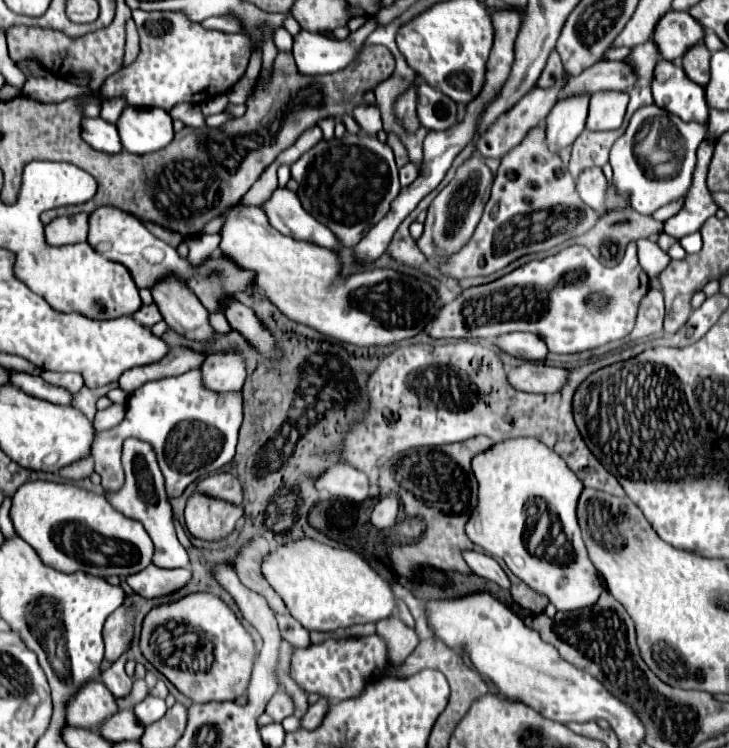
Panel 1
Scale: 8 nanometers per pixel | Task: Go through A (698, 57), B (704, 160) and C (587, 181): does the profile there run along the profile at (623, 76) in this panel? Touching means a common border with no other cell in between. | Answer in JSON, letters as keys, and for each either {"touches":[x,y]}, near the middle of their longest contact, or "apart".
{"A":"apart","B":"apart","C":"apart"}

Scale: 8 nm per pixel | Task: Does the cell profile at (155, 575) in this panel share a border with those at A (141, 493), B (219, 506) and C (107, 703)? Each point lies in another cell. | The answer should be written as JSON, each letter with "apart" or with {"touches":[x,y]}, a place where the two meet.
{"A":{"touches":[168,568]},"B":"apart","C":"apart"}

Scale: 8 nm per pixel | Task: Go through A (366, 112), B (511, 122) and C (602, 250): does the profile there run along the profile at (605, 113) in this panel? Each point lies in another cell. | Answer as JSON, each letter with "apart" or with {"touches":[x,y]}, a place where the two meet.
{"A":"apart","B":"apart","C":"apart"}

